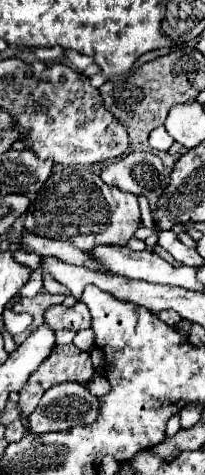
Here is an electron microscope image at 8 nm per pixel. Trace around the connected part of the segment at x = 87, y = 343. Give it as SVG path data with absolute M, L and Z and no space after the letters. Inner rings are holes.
M92 329L87 330L87 335L77 335L74 337L74 345L76 345L78 349L82 349L82 351L90 351L90 347L95 345Z

